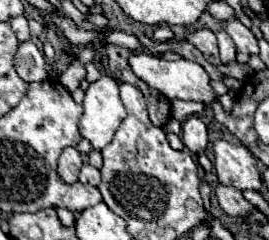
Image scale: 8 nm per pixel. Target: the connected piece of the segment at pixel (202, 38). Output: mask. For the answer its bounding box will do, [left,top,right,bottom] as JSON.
[187,28,221,64]

